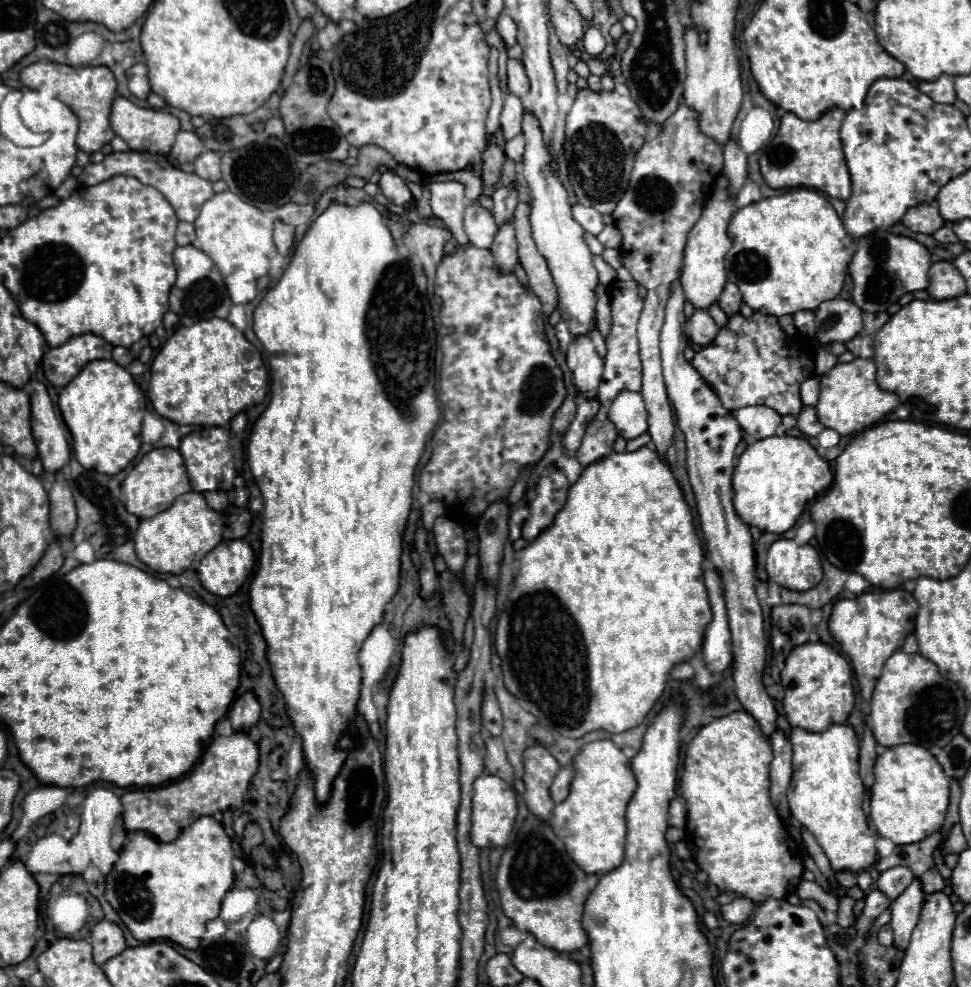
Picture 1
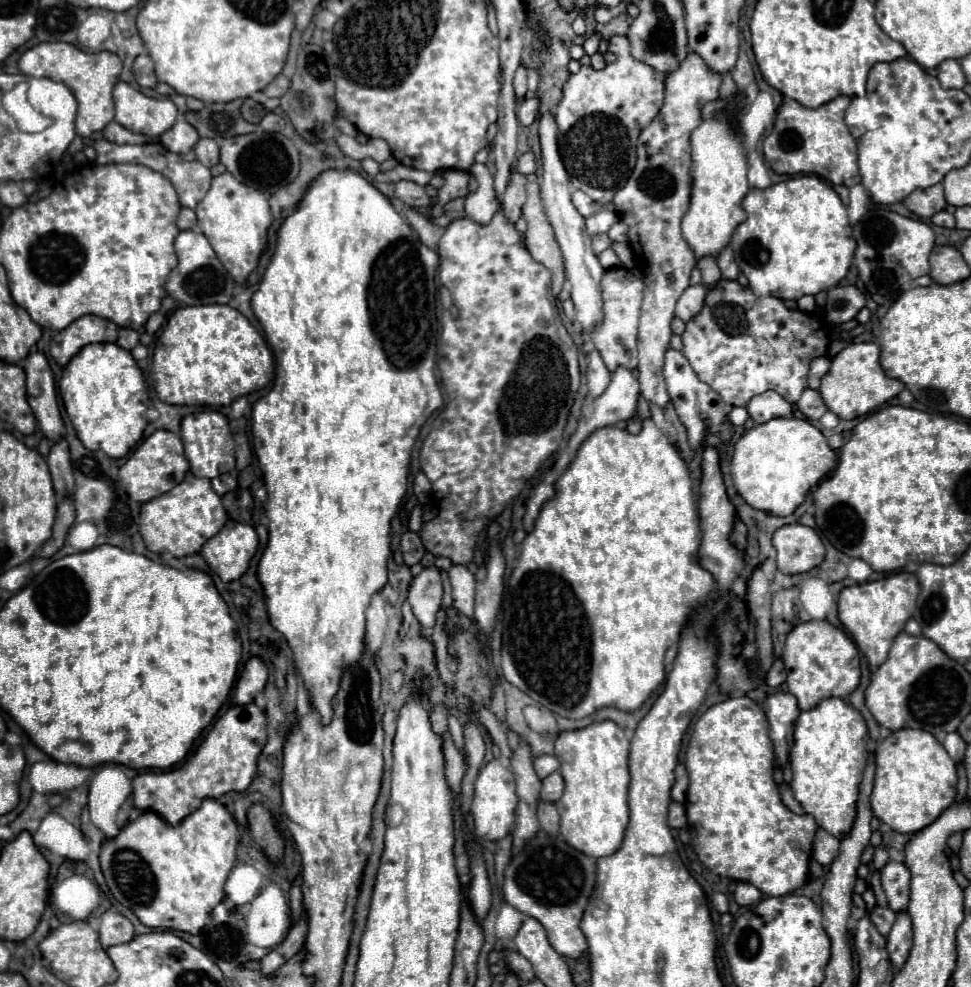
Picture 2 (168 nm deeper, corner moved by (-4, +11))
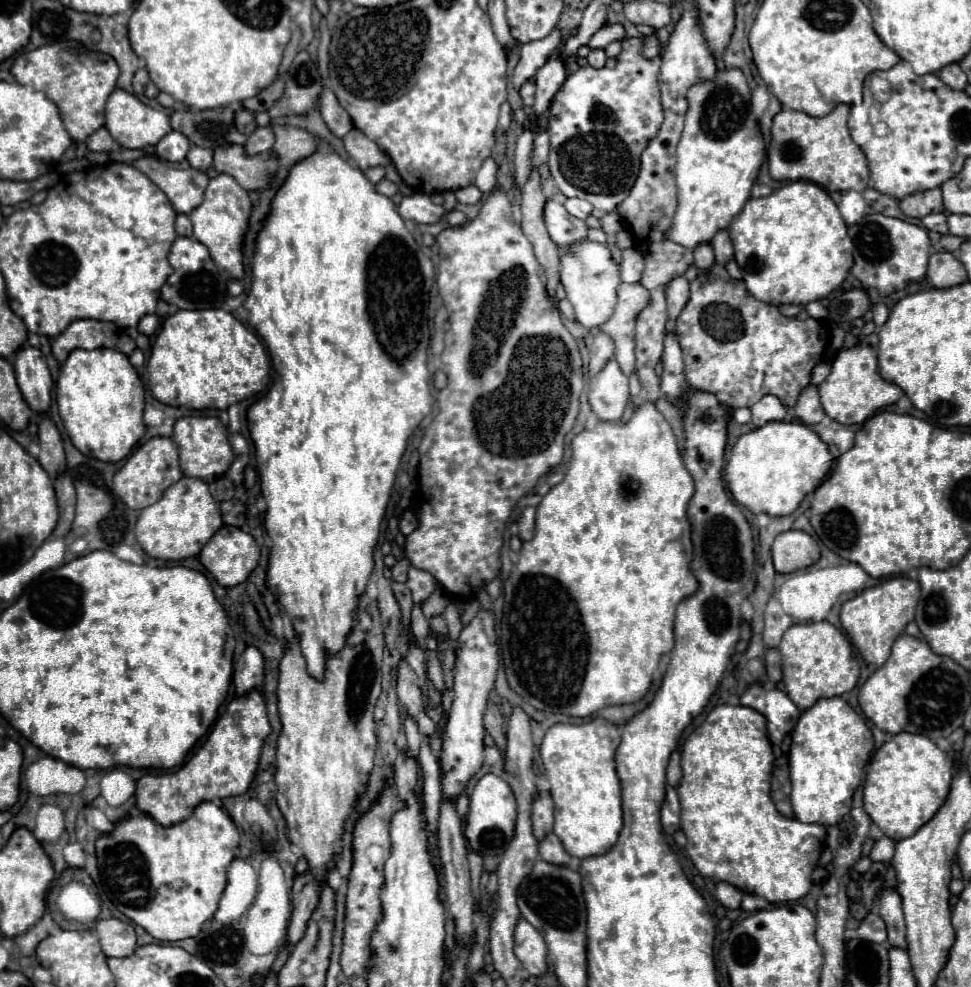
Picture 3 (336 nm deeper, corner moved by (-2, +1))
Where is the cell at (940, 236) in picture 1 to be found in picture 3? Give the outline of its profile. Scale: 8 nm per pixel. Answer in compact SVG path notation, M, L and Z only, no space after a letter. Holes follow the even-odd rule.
M928 214L922 218L922 224L928 228L928 230L934 230L934 232L940 232L940 234L948 234L948 226L946 226L946 214Z

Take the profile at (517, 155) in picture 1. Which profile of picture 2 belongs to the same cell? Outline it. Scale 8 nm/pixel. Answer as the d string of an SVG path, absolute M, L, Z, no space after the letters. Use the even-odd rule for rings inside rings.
M526 98L524 102L518 104L518 120L522 126L530 126L536 120L536 112L538 112L538 100L536 98Z

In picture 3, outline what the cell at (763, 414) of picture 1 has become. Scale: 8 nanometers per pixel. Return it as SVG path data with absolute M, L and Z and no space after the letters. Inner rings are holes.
M772 394L764 396L762 400L758 400L750 410L752 410L754 426L764 426L764 424L768 424L772 420L784 420L784 416L786 416L786 408Z

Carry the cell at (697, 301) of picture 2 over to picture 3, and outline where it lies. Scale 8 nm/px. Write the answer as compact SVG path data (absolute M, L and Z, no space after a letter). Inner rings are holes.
M674 276L666 286L664 286L664 292L666 292L666 302L668 302L668 316L672 320L678 318L680 310L684 308L684 304L688 302L688 280L684 276Z

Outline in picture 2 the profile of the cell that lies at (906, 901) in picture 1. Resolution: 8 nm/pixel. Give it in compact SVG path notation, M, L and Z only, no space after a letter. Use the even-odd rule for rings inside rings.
M908 910L896 912L896 922L888 934L888 954L892 964L900 970L912 948L912 918Z

